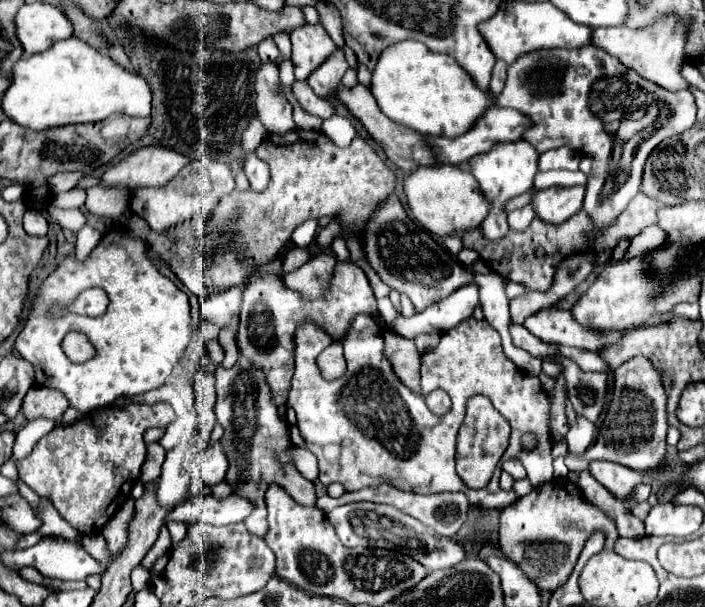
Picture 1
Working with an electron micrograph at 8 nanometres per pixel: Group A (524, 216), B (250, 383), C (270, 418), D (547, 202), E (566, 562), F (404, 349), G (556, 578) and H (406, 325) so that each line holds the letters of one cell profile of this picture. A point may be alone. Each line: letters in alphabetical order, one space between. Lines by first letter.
A
B C
D
E G
F
H

